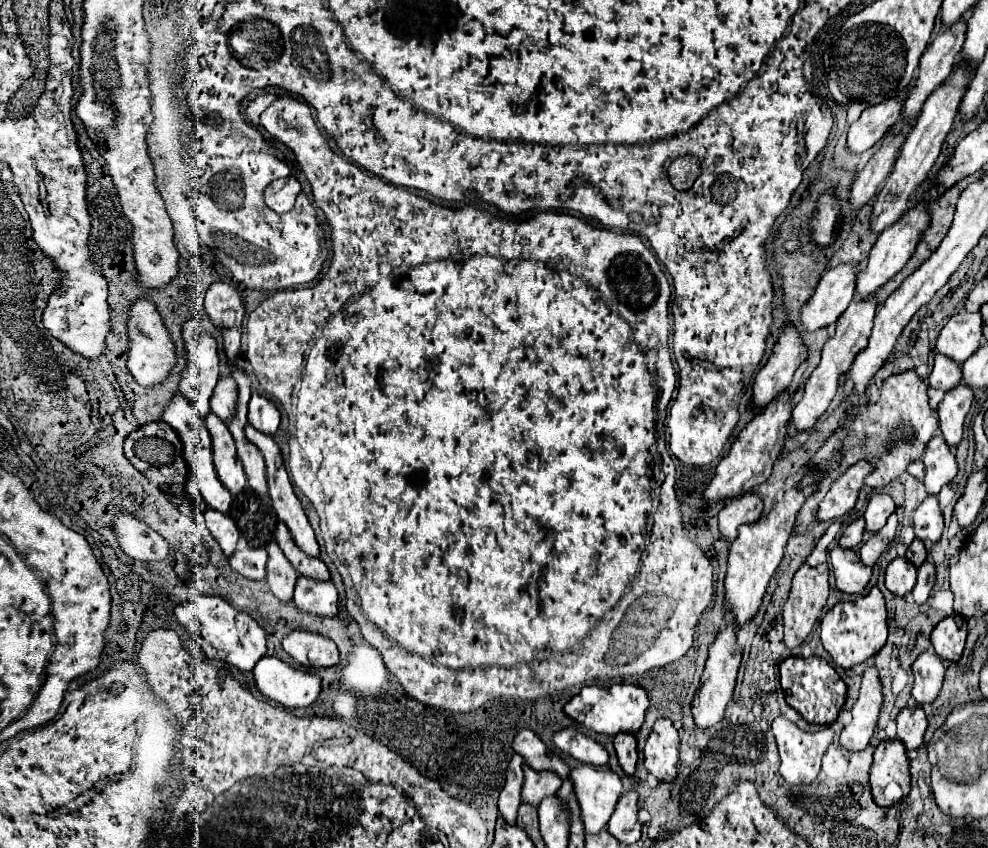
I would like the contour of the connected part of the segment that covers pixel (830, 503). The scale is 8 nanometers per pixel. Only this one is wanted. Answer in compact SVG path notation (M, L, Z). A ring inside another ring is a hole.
M858 461L854 463L844 475L836 477L826 493L826 497L820 501L816 519L818 521L832 521L844 513L848 513L856 505L858 491L864 483L864 477L872 471L872 465Z

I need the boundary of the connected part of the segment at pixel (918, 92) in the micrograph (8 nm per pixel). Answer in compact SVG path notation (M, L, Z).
M960 17L954 25L944 25L940 29L940 33L934 37L934 41L928 45L928 49L924 51L924 55L920 57L920 67L918 67L918 77L916 77L916 83L914 87L910 89L910 95L908 99L904 101L904 111L902 111L902 119L904 123L912 121L918 117L926 97L938 87L942 85L942 81L946 81L946 77L950 75L952 67L954 67L954 61L958 61L958 55L960 55L960 49L964 45L964 33L966 33L966 19Z

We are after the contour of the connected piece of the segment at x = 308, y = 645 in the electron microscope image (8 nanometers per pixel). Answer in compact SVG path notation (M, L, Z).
M310 631L288 633L282 641L284 651L304 667L332 667L338 663L336 643Z

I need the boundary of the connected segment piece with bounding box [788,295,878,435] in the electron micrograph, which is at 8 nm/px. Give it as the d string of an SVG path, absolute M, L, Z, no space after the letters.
M868 295L862 301L852 301L848 305L848 309L842 313L842 317L836 321L836 333L834 337L830 337L822 349L822 361L820 365L814 369L814 373L810 375L810 379L806 381L806 393L802 395L800 403L796 403L794 413L792 413L792 421L788 425L788 435L794 435L798 431L804 429L812 429L816 419L828 409L836 389L838 389L838 377L844 375L854 357L868 345L868 337L872 331L872 321L876 315L876 307L878 307L878 297L876 295Z

